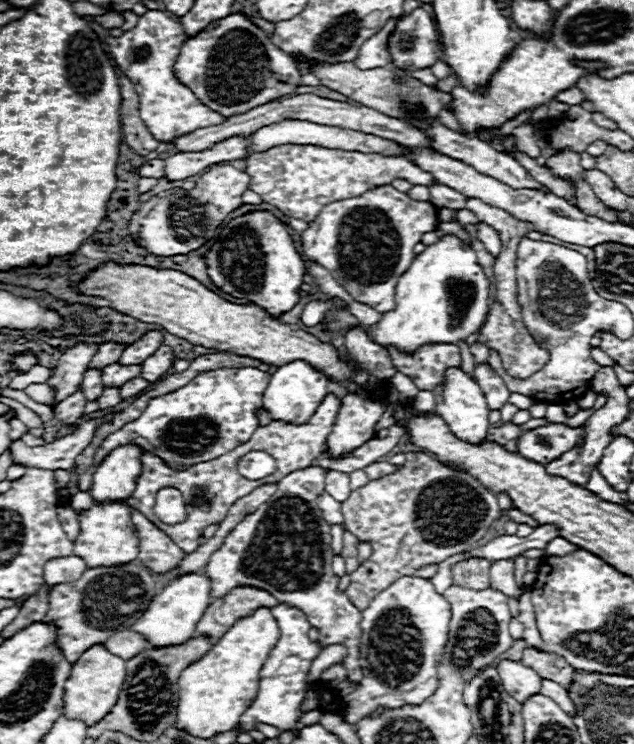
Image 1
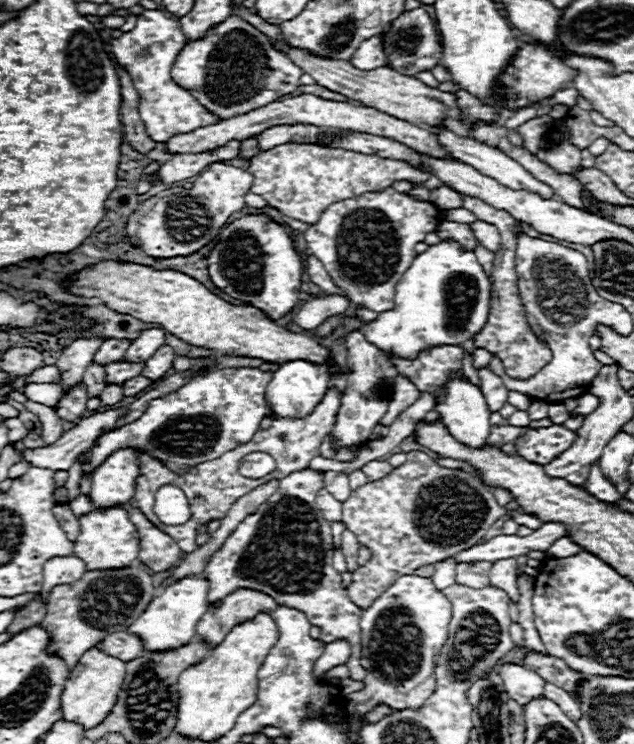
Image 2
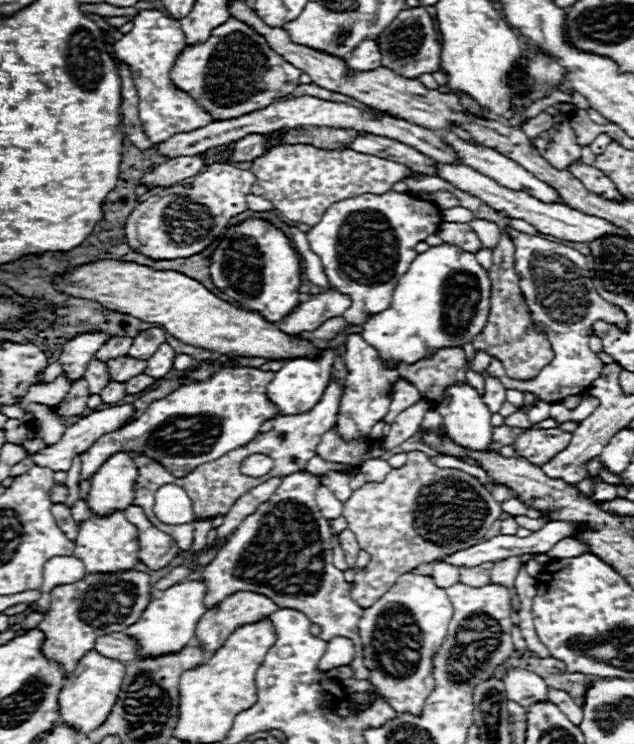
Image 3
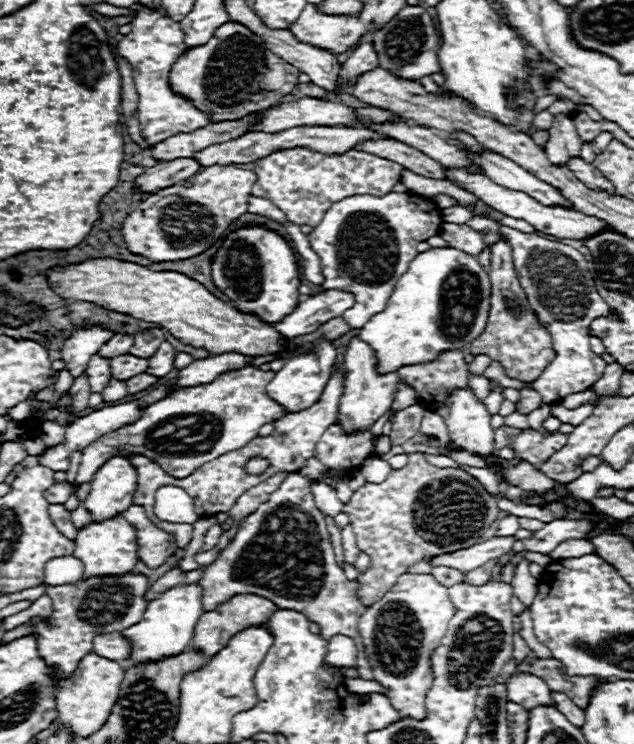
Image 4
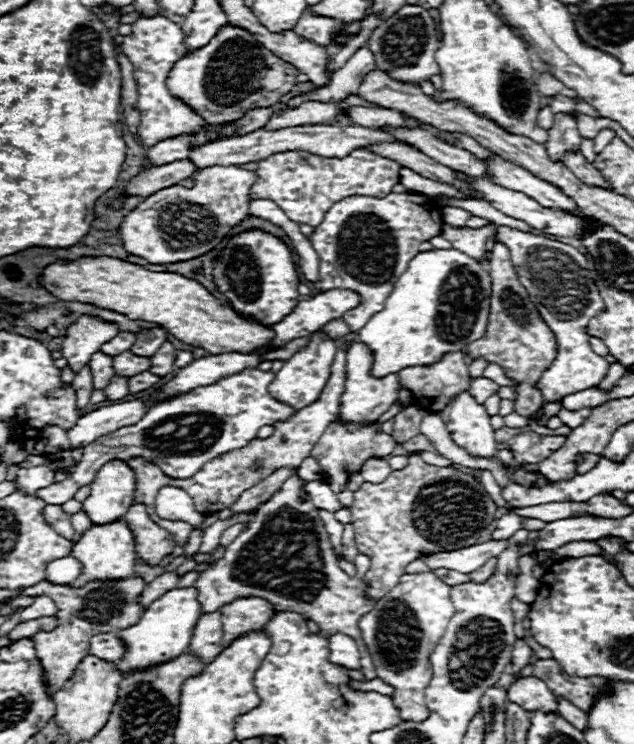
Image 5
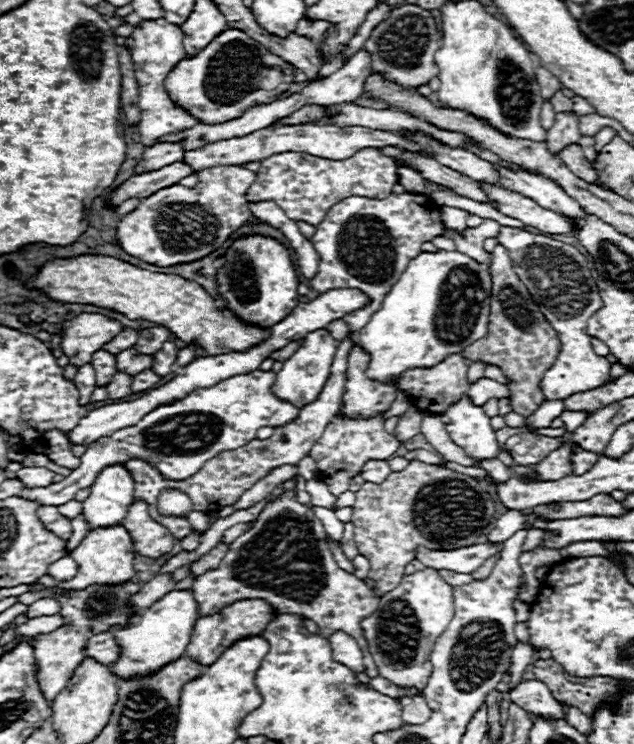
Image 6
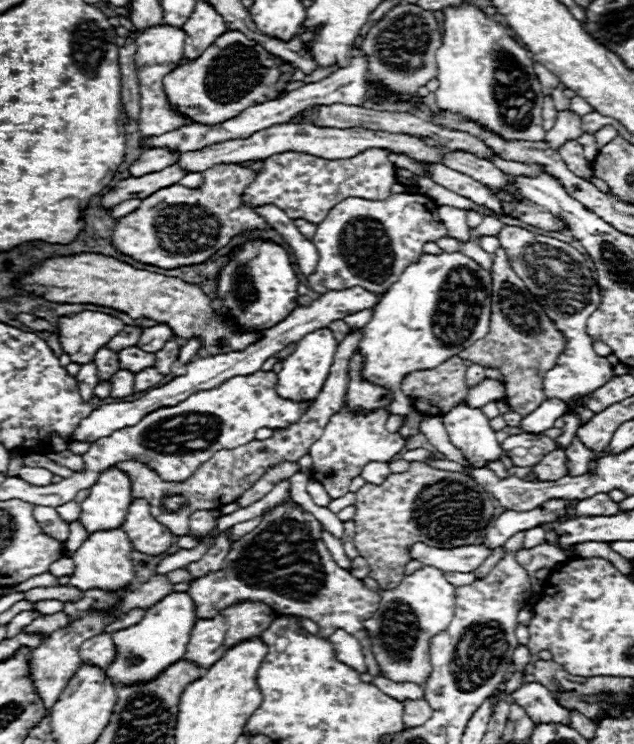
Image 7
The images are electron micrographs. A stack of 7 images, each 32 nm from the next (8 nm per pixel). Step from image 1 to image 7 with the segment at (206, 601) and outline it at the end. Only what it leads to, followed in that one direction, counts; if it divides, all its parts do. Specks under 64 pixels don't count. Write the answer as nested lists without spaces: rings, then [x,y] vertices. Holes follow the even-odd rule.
[[[186,592],[168,594],[158,604],[154,604],[138,624],[114,632],[116,656],[114,662],[106,668],[108,678],[114,684],[140,684],[158,678],[166,666],[184,658],[194,624],[196,614],[190,596]]]

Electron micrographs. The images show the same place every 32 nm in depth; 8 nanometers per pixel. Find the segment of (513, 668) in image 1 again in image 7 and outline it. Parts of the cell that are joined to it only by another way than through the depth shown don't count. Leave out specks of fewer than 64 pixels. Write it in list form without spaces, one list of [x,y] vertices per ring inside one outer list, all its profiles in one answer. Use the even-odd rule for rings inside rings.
[[[528,682],[522,684],[514,694],[512,694],[512,702],[516,702],[518,706],[522,706],[532,720],[538,722],[562,722],[566,726],[570,726],[570,712],[564,710],[554,698],[552,694],[538,682]]]

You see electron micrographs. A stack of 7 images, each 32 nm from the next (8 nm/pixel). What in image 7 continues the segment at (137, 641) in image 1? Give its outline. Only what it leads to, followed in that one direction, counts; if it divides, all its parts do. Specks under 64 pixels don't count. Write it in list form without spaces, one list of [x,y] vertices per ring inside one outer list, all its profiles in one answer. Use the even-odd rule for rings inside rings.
[[[98,634],[80,646],[82,662],[106,668],[114,660],[114,642],[110,634]]]

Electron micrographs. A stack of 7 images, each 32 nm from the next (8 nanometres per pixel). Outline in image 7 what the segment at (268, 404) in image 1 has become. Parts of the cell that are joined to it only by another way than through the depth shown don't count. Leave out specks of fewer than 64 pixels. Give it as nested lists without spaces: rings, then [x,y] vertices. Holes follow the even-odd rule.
[[[330,328],[316,330],[316,332],[308,334],[308,336],[304,336],[300,342],[296,342],[294,352],[288,358],[282,360],[282,370],[278,372],[278,384],[276,384],[278,394],[282,398],[292,398],[296,402],[316,398],[318,392],[322,390],[326,378],[328,378],[336,348],[338,348],[338,342],[336,342]]]

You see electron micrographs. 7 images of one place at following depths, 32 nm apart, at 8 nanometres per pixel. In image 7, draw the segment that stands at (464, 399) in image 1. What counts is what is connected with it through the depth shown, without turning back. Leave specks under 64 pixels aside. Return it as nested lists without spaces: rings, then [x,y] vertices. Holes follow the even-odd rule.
[[[464,402],[442,416],[450,442],[462,450],[470,468],[484,468],[502,456],[496,432],[480,408],[468,408]]]

